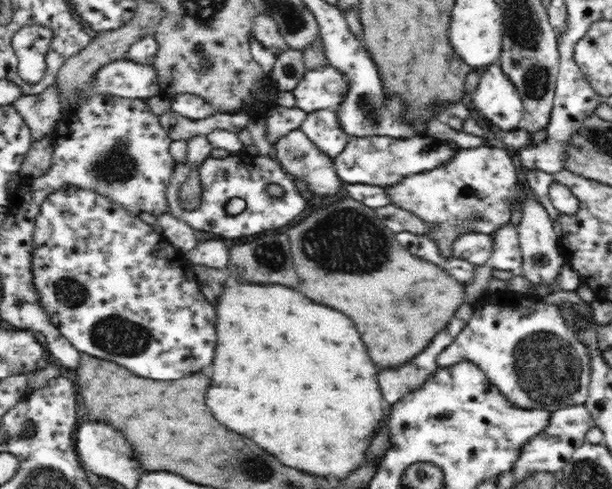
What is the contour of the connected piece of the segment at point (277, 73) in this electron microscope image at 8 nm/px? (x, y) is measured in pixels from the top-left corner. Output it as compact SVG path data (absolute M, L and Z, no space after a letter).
M290 48L278 55L270 75L278 91L292 92L306 72L303 50Z

